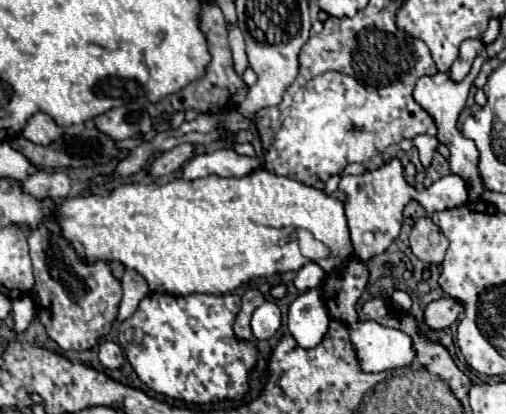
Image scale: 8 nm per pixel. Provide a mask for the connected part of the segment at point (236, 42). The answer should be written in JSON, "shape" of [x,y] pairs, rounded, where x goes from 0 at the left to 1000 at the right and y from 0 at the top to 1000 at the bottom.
{"shape":[[[449,58],[453,72],[453,111],[460,126],[460,150],[464,150],[464,169],[468,179],[480,179],[480,169],[492,159],[488,155],[488,135],[484,135],[484,101],[480,101],[480,82],[468,68],[468,58]]]}

